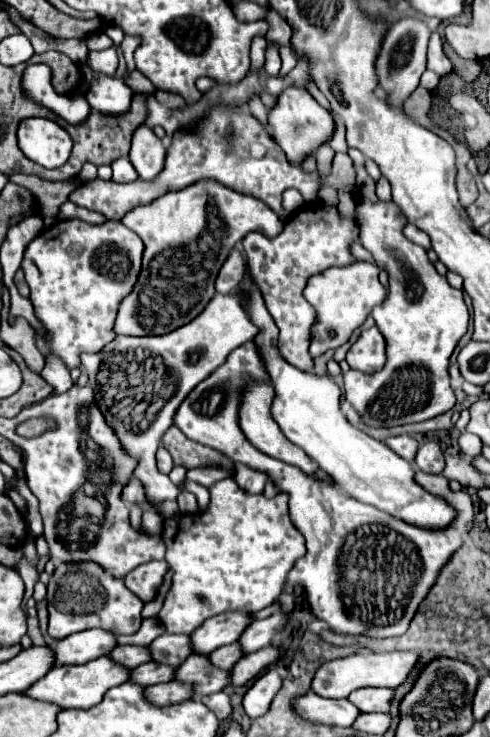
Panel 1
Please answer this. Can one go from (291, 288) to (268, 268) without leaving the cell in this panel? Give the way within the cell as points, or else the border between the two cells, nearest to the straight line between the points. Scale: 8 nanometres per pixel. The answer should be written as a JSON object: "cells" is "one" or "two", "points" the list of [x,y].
{"cells":"one","points":[[272,268]]}

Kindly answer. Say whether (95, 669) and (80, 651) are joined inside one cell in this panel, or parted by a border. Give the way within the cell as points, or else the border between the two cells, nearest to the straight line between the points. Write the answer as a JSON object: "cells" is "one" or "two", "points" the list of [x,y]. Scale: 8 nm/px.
{"cells":"two","points":[[55,665],[82,665],[86,664],[86,662],[90,662],[90,660],[95,660],[96,658],[109,655]]}

